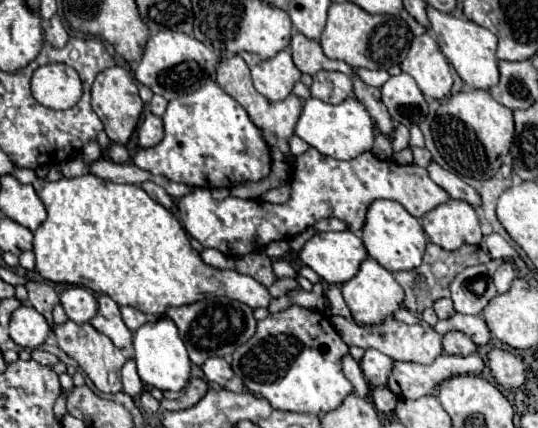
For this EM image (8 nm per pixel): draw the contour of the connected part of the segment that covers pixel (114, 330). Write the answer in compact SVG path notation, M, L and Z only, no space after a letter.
M98 296L98 304L100 304L100 310L98 314L92 318L92 326L108 336L118 348L124 348L128 350L132 346L132 332L126 328L126 324L122 322L122 316L120 316L120 306L110 298L110 296Z

